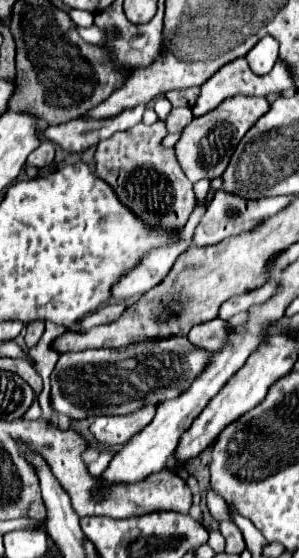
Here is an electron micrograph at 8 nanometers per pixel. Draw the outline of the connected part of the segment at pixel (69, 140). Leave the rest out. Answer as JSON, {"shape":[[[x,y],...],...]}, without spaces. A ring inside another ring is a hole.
{"shape":[[[134,106],[130,110],[120,112],[114,118],[104,118],[104,120],[86,120],[86,118],[76,118],[68,124],[58,124],[58,126],[48,126],[44,130],[44,138],[62,146],[68,152],[82,152],[88,146],[98,144],[100,140],[112,136],[118,130],[126,130],[136,126],[142,120],[146,106]]]}

